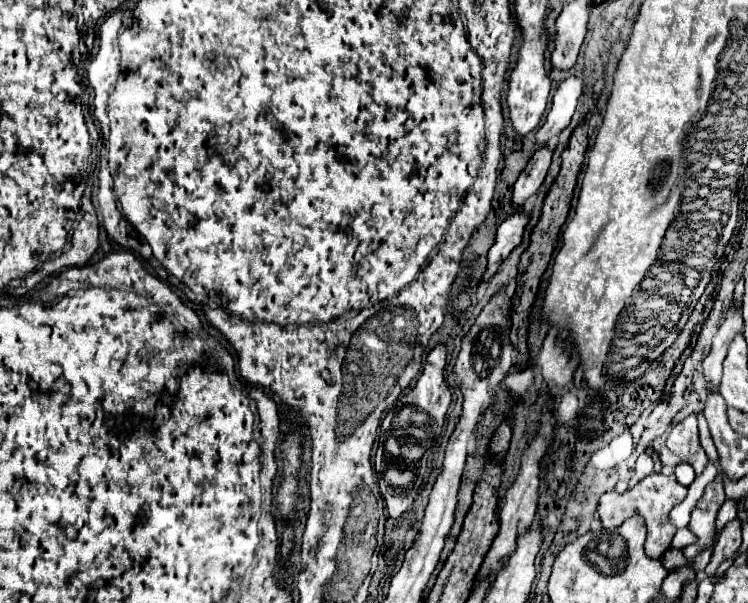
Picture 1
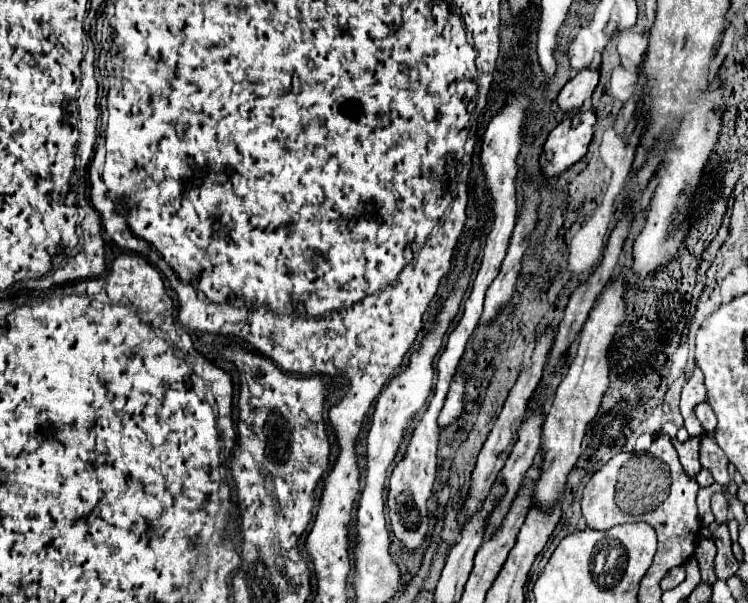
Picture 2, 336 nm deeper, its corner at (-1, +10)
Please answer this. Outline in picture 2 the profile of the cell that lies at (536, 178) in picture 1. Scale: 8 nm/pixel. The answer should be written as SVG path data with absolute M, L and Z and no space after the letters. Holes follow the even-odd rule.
M599 66L583 68L575 78L571 78L561 90L557 102L561 110L571 112L573 108L581 108L585 100L591 98L595 86L599 82Z

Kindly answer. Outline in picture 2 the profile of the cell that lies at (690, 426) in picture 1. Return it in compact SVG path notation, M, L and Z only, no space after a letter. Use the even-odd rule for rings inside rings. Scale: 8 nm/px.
M703 438L701 440L701 466L705 466L711 474L713 474L713 478L715 478L715 482L717 484L721 484L721 486L725 486L725 484L729 484L729 474L727 474L727 456L725 456L725 452L721 450L721 448L717 448L717 444L713 444L713 440L711 438Z

